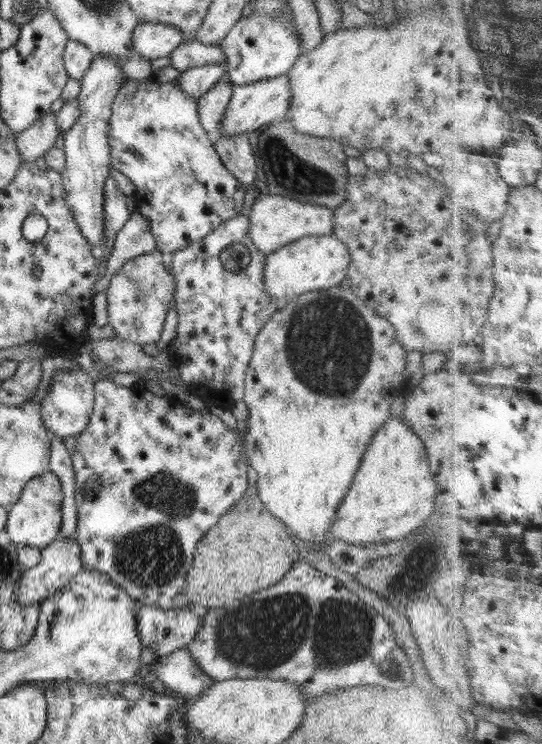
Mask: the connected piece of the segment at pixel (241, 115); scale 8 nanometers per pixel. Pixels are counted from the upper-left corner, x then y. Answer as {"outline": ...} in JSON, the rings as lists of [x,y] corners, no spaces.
{"outline":[[[286,74],[276,78],[258,80],[250,84],[233,85],[233,93],[222,117],[217,135],[233,136],[233,134],[257,134],[272,123],[283,121],[291,107],[291,86]]]}

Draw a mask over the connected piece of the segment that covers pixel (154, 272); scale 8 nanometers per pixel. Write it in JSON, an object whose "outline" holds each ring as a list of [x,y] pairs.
{"outline":[[[157,249],[126,261],[120,270],[114,272],[107,291],[108,324],[116,336],[136,344],[152,344],[158,342],[163,331],[167,310],[174,303],[176,280],[172,271],[168,271],[162,261],[162,252]]]}

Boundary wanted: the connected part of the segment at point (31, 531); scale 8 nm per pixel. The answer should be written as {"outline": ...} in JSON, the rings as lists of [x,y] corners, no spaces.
{"outline":[[[51,472],[39,474],[24,486],[20,498],[9,507],[5,531],[16,545],[43,549],[59,536],[62,522],[63,491],[59,478]]]}

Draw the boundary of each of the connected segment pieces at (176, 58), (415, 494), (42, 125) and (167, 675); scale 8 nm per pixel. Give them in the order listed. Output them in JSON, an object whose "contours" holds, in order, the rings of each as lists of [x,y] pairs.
{"contours":[[[[194,41],[183,42],[174,52],[170,53],[170,65],[179,71],[188,71],[208,64],[224,64],[226,55],[217,46],[206,45]]],[[[391,416],[368,443],[352,485],[333,517],[329,535],[356,546],[404,539],[435,513],[436,494],[424,443],[401,417]]],[[[50,112],[19,133],[16,142],[22,160],[34,163],[36,158],[42,158],[47,150],[54,147],[58,129],[56,117]]],[[[185,647],[168,655],[161,655],[152,666],[157,678],[162,680],[166,688],[174,693],[180,692],[188,698],[200,697],[215,681],[194,662]]]]}

